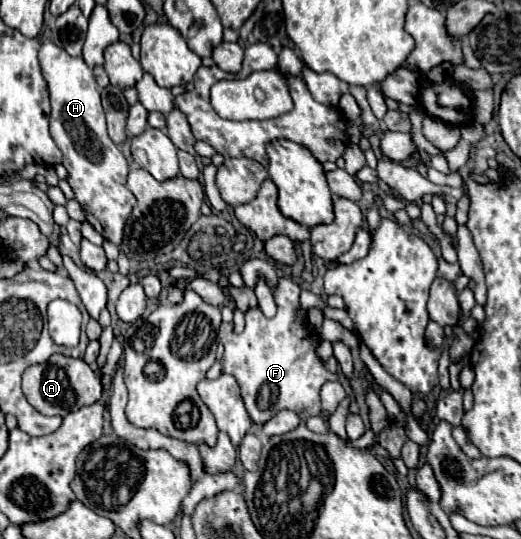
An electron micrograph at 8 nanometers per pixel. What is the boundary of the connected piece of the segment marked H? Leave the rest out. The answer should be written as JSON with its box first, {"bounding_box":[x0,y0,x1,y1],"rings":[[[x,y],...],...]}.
{"bounding_box":[40,41,136,245],"rings":[[[52,41],[42,43],[40,65],[48,83],[52,103],[50,133],[64,155],[62,165],[68,169],[68,183],[74,189],[76,201],[86,213],[86,221],[104,239],[120,245],[124,225],[132,213],[132,207],[136,205],[136,197],[126,187],[126,157],[106,133],[106,117],[92,69],[84,63],[82,57],[70,57],[62,47],[54,45]]]}

